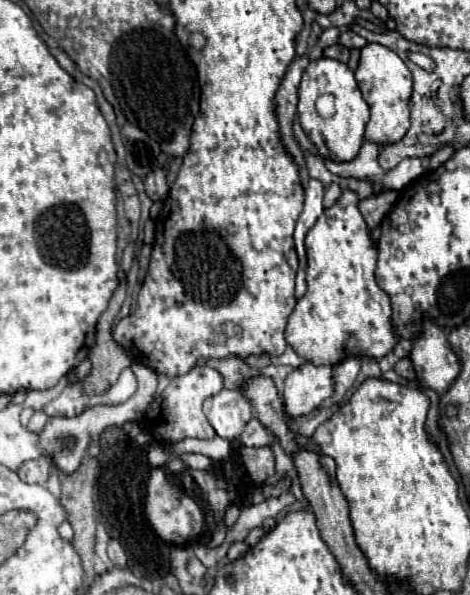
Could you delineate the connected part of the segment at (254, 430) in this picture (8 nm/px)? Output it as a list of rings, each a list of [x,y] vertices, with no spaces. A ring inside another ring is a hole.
[[[251,419],[245,425],[241,441],[245,447],[267,447],[271,445],[271,435],[267,433],[267,429],[261,425],[259,419]]]

